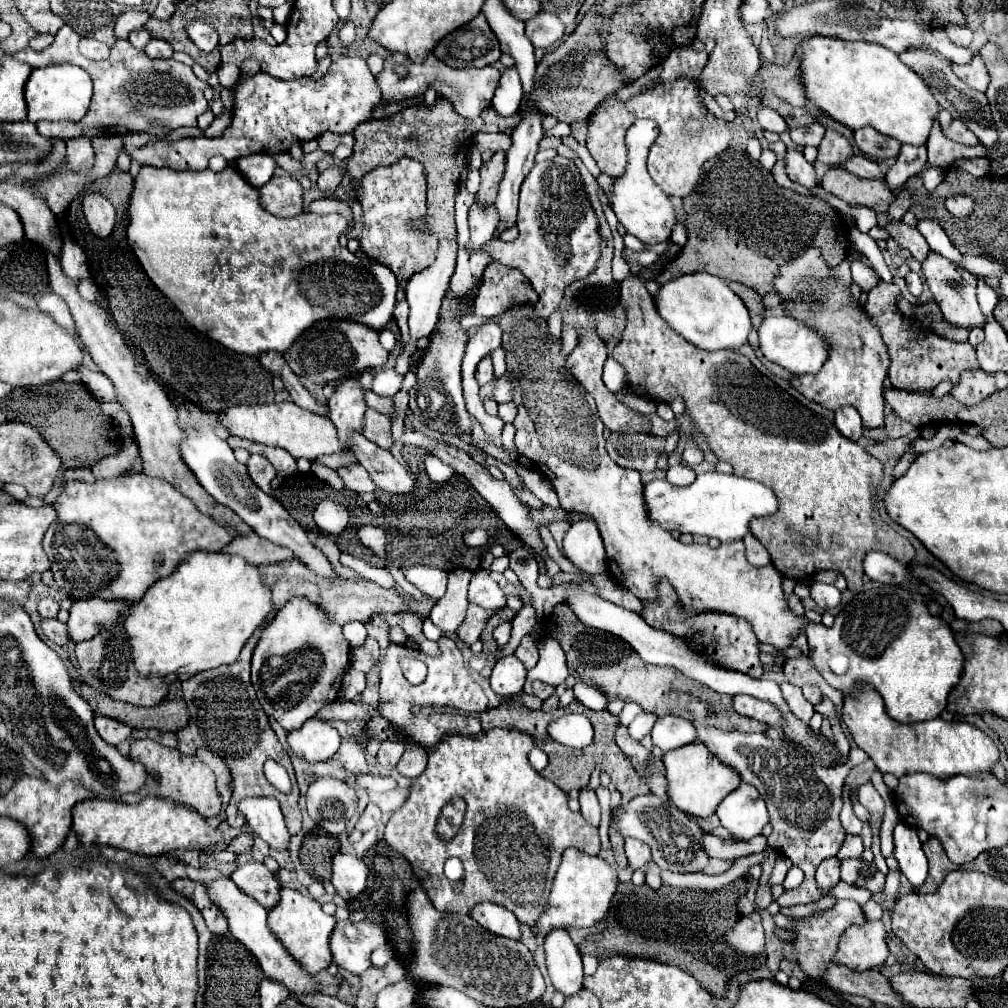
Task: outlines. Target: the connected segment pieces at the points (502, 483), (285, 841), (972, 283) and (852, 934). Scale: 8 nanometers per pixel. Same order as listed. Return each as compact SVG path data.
M438 444L436 446L436 450L432 452L434 456L438 456L442 462L446 462L446 464L450 464L452 468L456 468L476 490L478 490L478 494L492 506L492 510L494 510L494 514L502 520L502 524L514 534L514 536L518 536L534 554L538 554L540 558L546 558L546 552L544 552L544 542L542 542L542 538L540 538L540 532L538 532L538 524L530 518L530 512L528 512L528 506L524 504L524 502L520 502L518 500L518 496L514 494L514 490L510 488L510 484L506 482L506 480L496 480L486 468L482 468L478 462L474 462L472 458L470 458L470 454L466 454L466 452L462 452L462 450L456 450L454 446L446 446L446 444Z
M246 798L240 802L240 812L246 818L246 826L250 826L272 850L282 852L290 848L292 836L284 824L280 804L274 798Z
M930 252L928 258L922 262L922 272L924 272L926 284L928 284L934 300L938 302L948 324L952 324L956 328L966 328L966 330L986 326L986 316L982 314L978 300L976 300L976 288L978 288L976 276L958 268L956 264L952 264L950 260L946 260L944 256L940 256L936 252Z
M882 920L866 922L864 926L850 926L840 938L840 950L836 952L836 964L850 966L856 972L882 966L888 958L886 946L888 932Z

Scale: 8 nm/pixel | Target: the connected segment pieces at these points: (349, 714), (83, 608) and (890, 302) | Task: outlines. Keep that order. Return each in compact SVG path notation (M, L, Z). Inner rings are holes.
M336 700L328 706L324 706L322 710L318 710L316 718L322 718L322 720L342 720L342 722L350 722L350 720L356 720L356 718L364 718L366 716L366 710L354 702L344 702L344 700Z
M102 598L76 600L66 622L68 638L74 644L92 638L96 630L100 630L100 626L112 626L118 620L120 608L124 606L126 602L104 602Z
M882 281L880 286L876 286L876 290L868 292L868 300L864 306L866 316L870 318L872 324L876 324L876 328L880 330L880 336L888 348L888 354L890 354L888 378L894 388L930 392L942 380L950 380L956 384L962 371L979 368L976 348L968 342L948 342L948 340L938 338L936 334L920 332L908 318L906 318L906 324L908 324L906 326L904 316L900 314L897 307L898 297L901 296L901 291L896 285Z

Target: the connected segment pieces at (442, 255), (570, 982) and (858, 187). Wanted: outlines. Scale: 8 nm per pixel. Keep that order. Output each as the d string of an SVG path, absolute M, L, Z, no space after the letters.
M442 238L440 244L438 244L438 252L436 252L436 260L420 270L418 274L414 274L410 280L408 280L408 286L406 286L406 300L410 304L410 318L408 318L408 326L410 326L410 342L404 342L402 348L400 348L400 354L396 358L396 364L394 364L394 370L404 376L412 370L412 356L416 352L416 342L418 338L424 338L424 336L430 336L436 322L438 322L438 312L440 312L440 304L442 304L442 298L448 290L448 284L450 284L450 278L454 274L454 268L456 268L456 250L458 250L458 238Z
M552 930L544 940L548 974L558 992L566 998L576 996L582 988L582 958L566 930Z
M828 168L820 186L852 206L868 206L878 212L886 212L894 202L894 194L886 180L864 180L842 168Z

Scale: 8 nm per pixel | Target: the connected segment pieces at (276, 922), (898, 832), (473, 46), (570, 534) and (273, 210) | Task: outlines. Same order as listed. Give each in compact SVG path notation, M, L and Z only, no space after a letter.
M282 888L278 906L268 912L268 926L308 972L318 974L320 970L326 970L332 964L330 936L336 928L336 918L324 914L314 898L304 896L292 888Z
M896 824L894 828L894 856L902 874L910 880L914 888L920 888L928 876L928 860L922 852L916 828L906 824Z
M484 14L442 38L432 54L450 68L484 68L500 60L500 44Z
M592 520L572 522L564 536L564 556L584 574L606 572L606 554L602 536Z
M274 176L268 186L260 188L260 196L262 206L274 216L292 218L304 212L304 190L292 176Z

